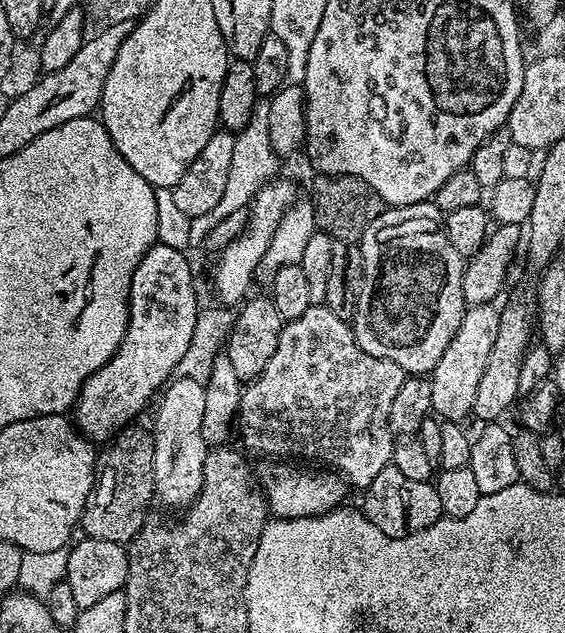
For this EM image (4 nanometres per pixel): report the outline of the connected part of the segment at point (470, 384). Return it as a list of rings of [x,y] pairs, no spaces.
[[[496,306],[469,307],[461,322],[461,328],[455,333],[455,337],[451,337],[451,345],[443,349],[443,357],[439,357],[439,361],[433,366],[428,376],[431,405],[442,420],[464,424],[465,418],[473,415],[475,389],[483,377],[483,369],[487,369],[487,357],[491,357],[500,320]]]

